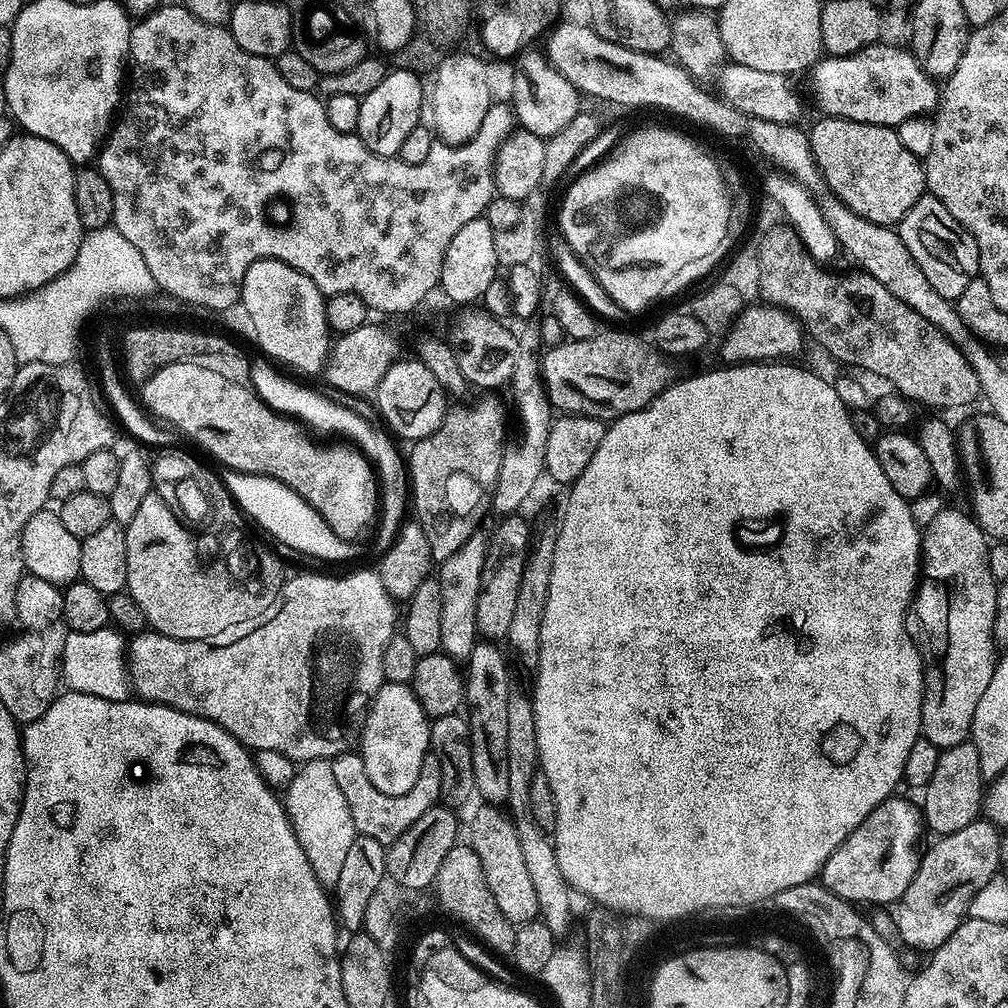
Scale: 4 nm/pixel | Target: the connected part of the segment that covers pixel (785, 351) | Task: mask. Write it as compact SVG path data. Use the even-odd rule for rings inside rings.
M759 302L752 306L747 305L739 318L736 319L732 327L723 335L720 354L721 360L727 365L743 364L743 363L759 363L759 362L788 362L796 356L804 348L804 338L806 340L806 328L801 323L799 317L795 313L788 311L786 308L780 307L779 304L770 304L767 302Z

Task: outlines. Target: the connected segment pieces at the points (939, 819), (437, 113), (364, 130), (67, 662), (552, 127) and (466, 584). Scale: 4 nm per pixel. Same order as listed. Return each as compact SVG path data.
M965 742L945 748L938 758L938 766L934 769L934 778L922 790L922 820L937 837L954 834L954 830L962 830L962 826L970 826L982 812L986 782L982 778L982 770L978 766L978 750Z
M452 53L439 61L434 88L430 90L430 108L434 110L433 125L439 137L447 144L462 144L473 137L492 103L488 72L483 62L470 54L462 53Z
M408 66L397 67L395 70L389 71L388 76L382 78L382 82L378 82L378 86L374 86L374 90L370 90L370 94L366 94L361 99L356 132L364 145L374 154L399 157L403 140L408 137L410 130L414 130L422 122L420 111L423 108L426 108L426 88L424 90L423 86L420 85L419 78L408 69Z
M112 626L89 632L69 631L64 637L62 680L71 691L94 694L94 698L129 699L130 660L126 655L125 633Z
M525 50L520 53L516 64L516 81L512 84L514 116L519 127L545 138L558 134L562 126L567 126L574 114L582 110L582 95L550 63L545 53L538 50Z
M477 529L474 534L466 540L461 549L456 550L450 558L441 561L439 565L440 573L438 579L443 587L442 590L442 642L441 649L455 660L466 660L473 647L478 643L479 628L477 626L477 598L481 592L482 570L485 568L485 559L488 556L490 538L487 537L483 529Z

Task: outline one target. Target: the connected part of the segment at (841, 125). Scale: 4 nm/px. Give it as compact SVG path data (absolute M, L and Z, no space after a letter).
M825 115L808 132L813 158L832 192L846 207L870 222L896 226L910 206L925 195L921 157L902 146L895 127L854 122L841 116Z

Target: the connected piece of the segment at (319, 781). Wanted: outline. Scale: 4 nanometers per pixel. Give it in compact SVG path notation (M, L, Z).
M331 759L303 761L297 767L294 782L290 782L282 799L284 807L288 809L292 829L306 850L316 877L325 886L336 885L342 862L358 833L354 818L350 818L350 806L346 806L346 797L342 795L342 790L338 790L338 782L334 782Z

